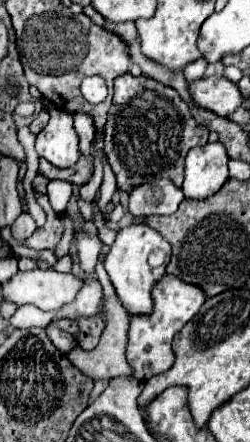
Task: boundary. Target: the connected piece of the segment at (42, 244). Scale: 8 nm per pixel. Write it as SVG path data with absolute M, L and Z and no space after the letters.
M36 194L36 200L38 204L44 208L46 212L46 224L42 228L38 228L30 238L24 240L24 244L28 248L34 248L34 250L46 250L46 248L56 248L56 244L60 242L62 238L62 232L64 232L64 222L60 218L60 214L56 214L52 210L52 206L48 204L48 196L46 194Z

